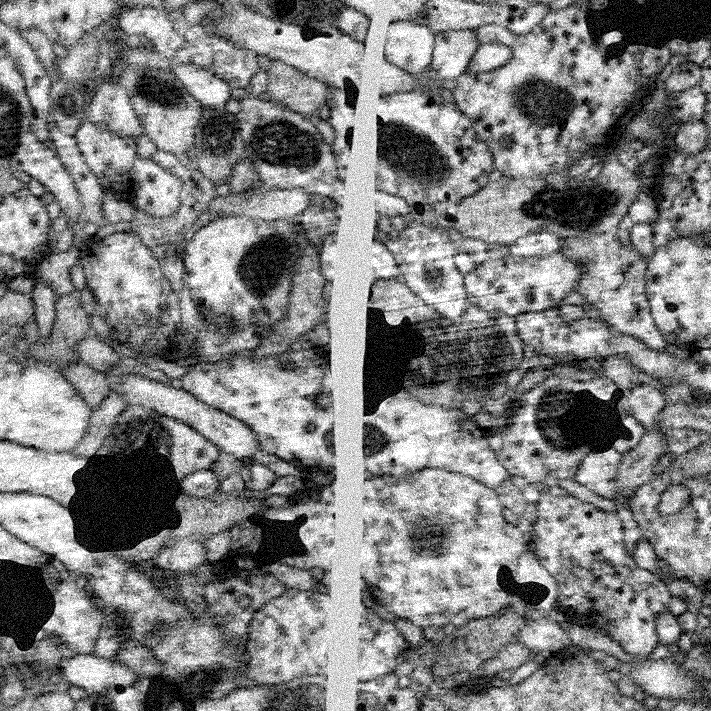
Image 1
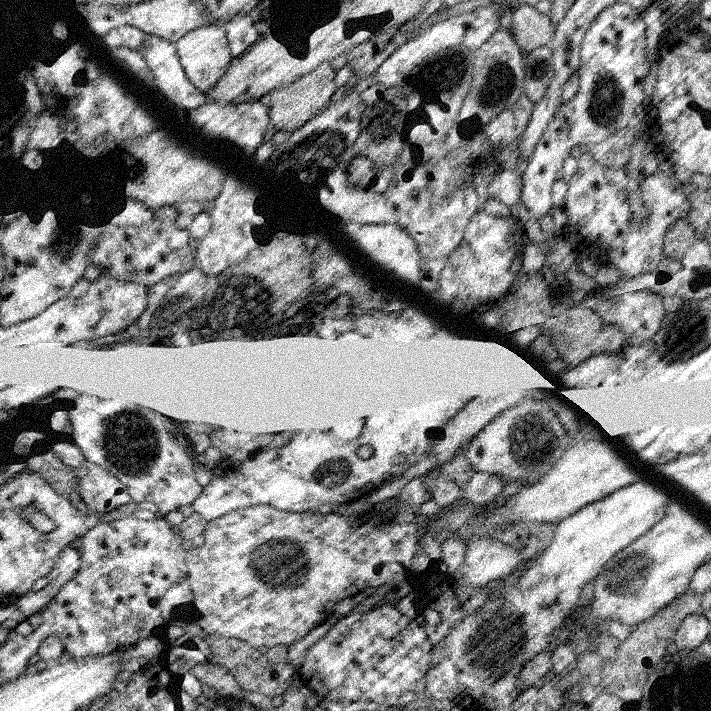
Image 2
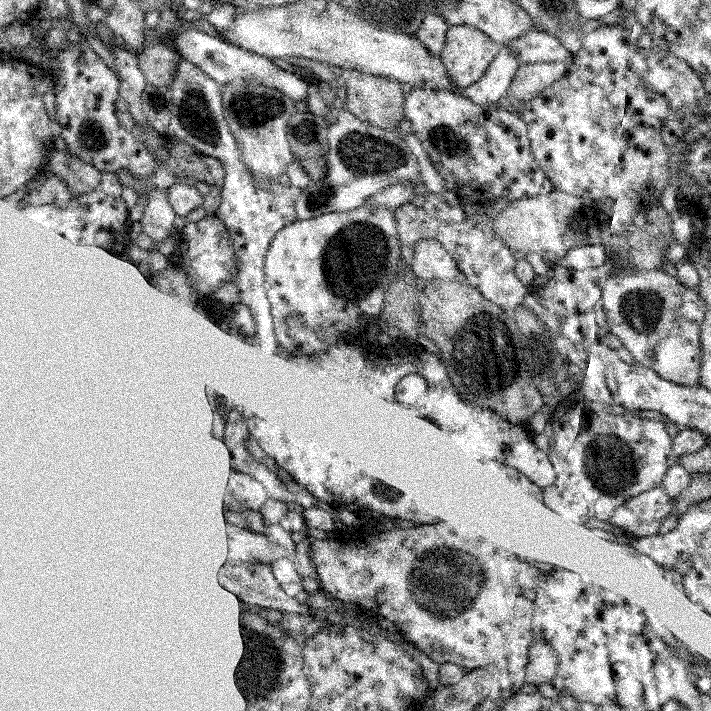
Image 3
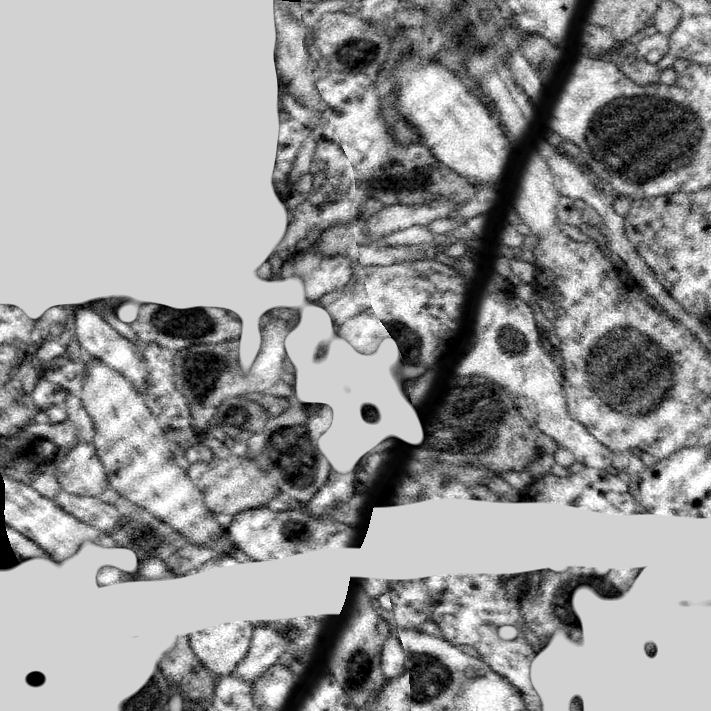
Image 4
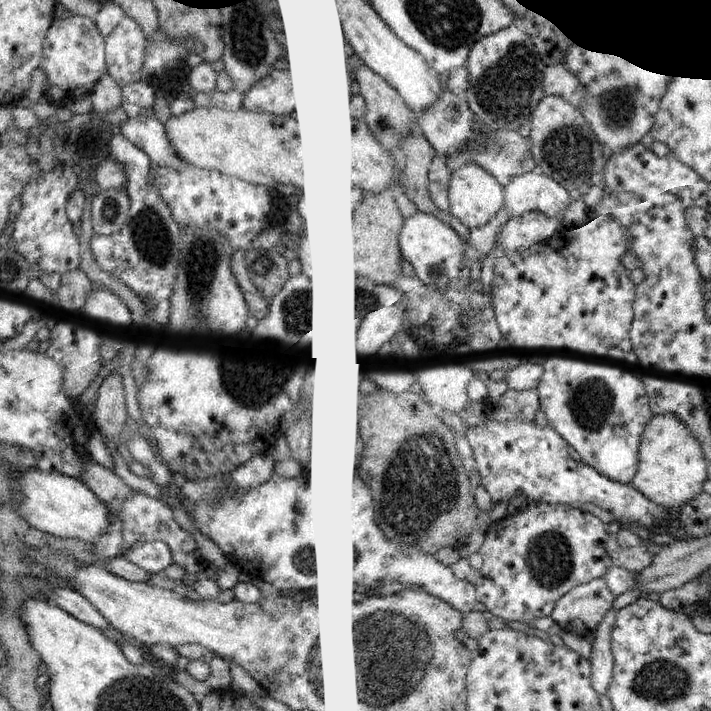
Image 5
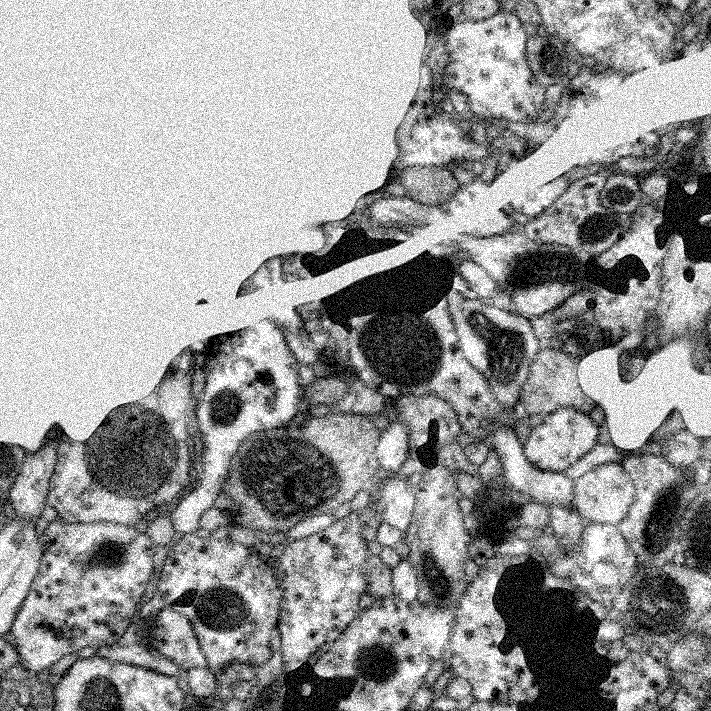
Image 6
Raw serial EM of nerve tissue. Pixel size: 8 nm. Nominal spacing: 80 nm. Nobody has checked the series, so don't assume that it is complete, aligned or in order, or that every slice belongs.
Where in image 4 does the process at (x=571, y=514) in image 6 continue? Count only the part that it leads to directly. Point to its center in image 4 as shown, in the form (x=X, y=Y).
(x=274, y=693)

